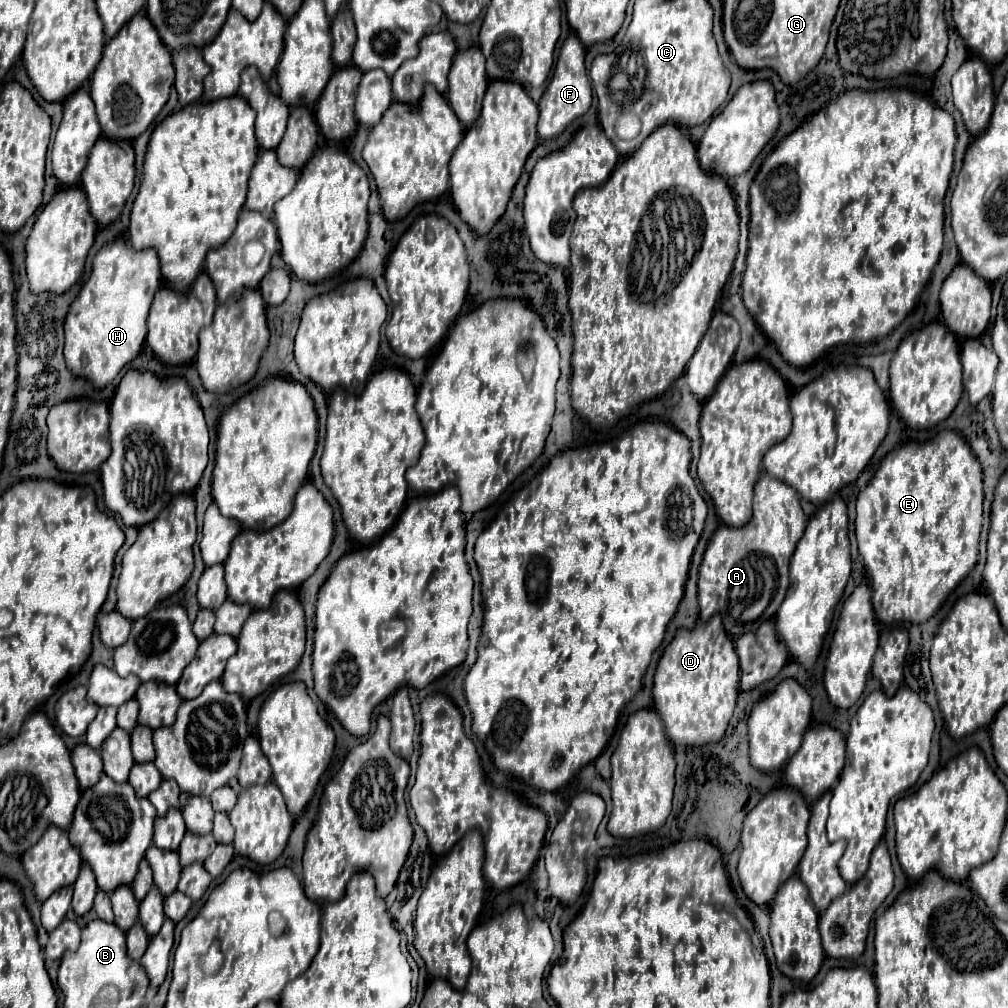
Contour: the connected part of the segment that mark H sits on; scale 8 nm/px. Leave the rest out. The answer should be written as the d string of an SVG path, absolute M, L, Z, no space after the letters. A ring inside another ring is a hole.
M116 240L96 254L92 274L72 302L64 322L64 358L76 378L86 378L100 390L138 356L146 342L150 302L160 286L160 262L152 248L138 252L126 240Z

